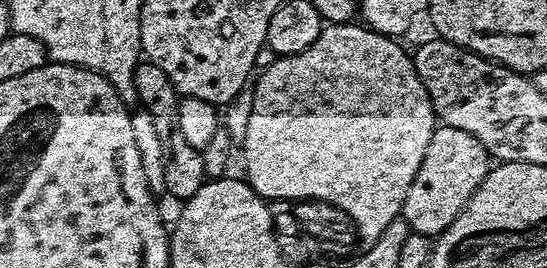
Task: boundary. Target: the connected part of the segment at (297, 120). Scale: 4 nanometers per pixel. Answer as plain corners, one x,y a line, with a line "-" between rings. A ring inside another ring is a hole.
326,24
323,25
316,44
309,46
299,54
284,54
275,57
268,69
257,75
254,86
254,99
250,102
250,119
246,122
246,135
242,138
240,151
247,158
247,174
245,181
267,200
297,200
305,194
322,194
322,198
334,198
338,206
346,206
354,218
358,218
358,226
362,226
362,234
366,238
379,238
392,224
392,220
399,217
404,204
404,196
408,196
408,184
416,176
416,168
420,168
420,160
424,160
424,151
428,149
428,140
432,140
432,132
436,125
436,115
428,92
420,80
414,67
413,57
405,54
397,46
393,37
378,34
365,24

